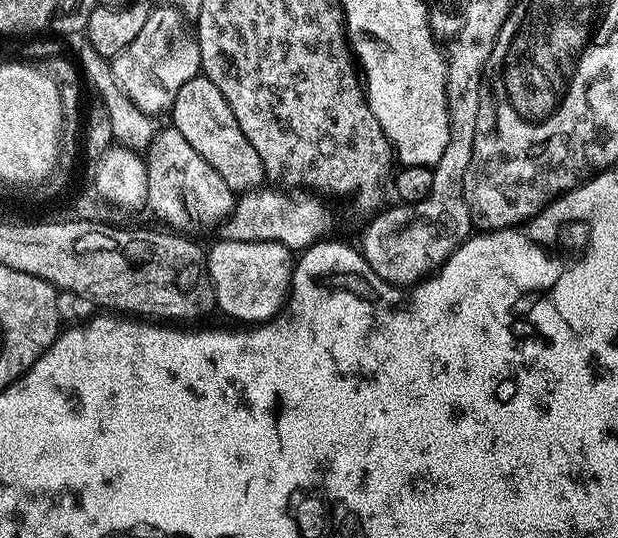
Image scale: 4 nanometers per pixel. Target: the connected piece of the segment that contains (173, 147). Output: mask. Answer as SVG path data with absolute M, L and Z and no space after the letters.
M172 128L158 129L143 157L147 168L148 209L153 209L163 221L171 225L168 227L179 232L193 232L189 230L196 226L216 227L229 217L235 205L235 191L223 184L223 176L219 176L219 172L215 172L215 168L211 168L211 164L207 164L207 160L203 160L203 156L199 156L199 152L195 152L187 140L183 140L179 131Z

